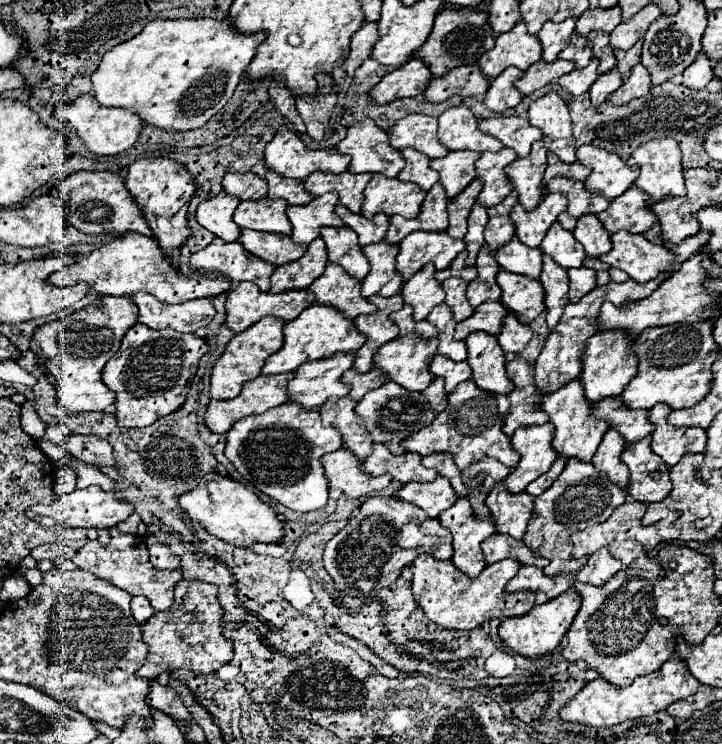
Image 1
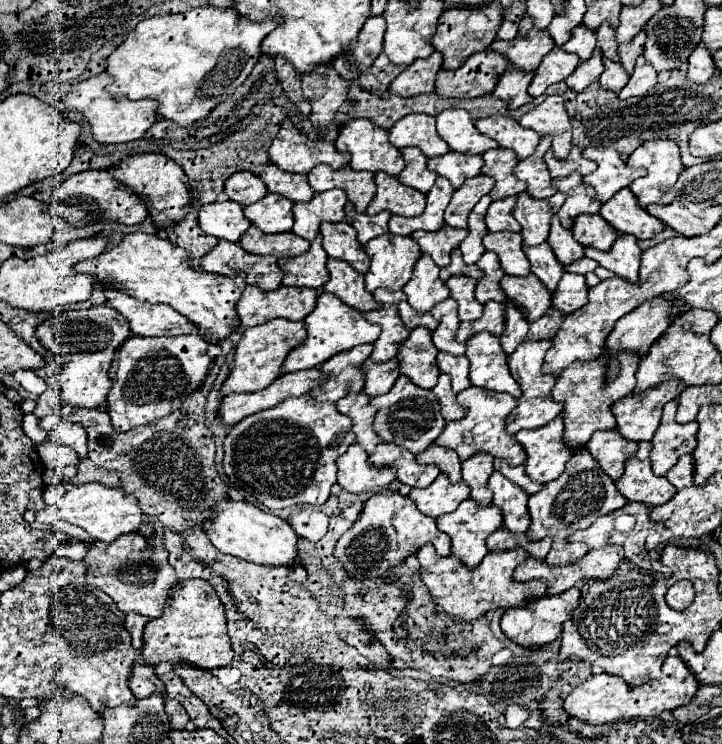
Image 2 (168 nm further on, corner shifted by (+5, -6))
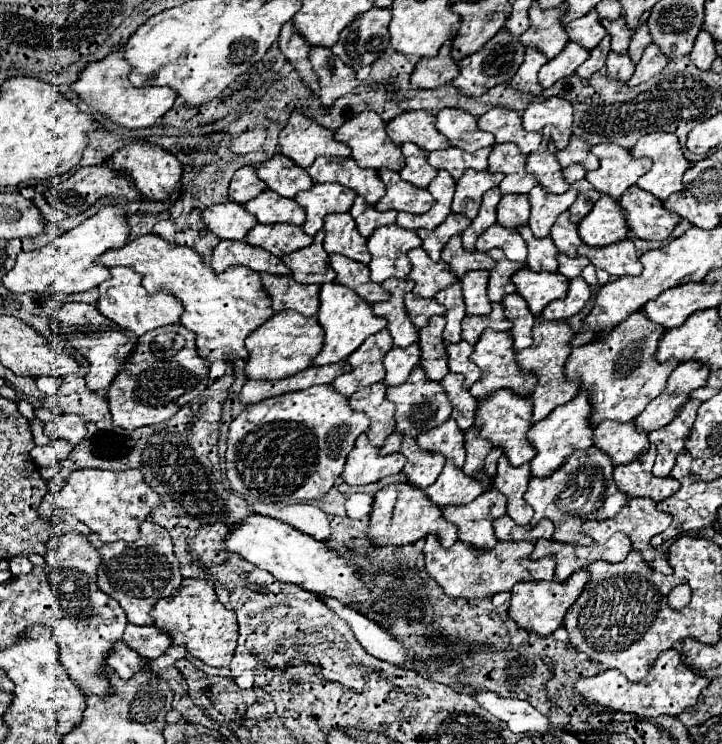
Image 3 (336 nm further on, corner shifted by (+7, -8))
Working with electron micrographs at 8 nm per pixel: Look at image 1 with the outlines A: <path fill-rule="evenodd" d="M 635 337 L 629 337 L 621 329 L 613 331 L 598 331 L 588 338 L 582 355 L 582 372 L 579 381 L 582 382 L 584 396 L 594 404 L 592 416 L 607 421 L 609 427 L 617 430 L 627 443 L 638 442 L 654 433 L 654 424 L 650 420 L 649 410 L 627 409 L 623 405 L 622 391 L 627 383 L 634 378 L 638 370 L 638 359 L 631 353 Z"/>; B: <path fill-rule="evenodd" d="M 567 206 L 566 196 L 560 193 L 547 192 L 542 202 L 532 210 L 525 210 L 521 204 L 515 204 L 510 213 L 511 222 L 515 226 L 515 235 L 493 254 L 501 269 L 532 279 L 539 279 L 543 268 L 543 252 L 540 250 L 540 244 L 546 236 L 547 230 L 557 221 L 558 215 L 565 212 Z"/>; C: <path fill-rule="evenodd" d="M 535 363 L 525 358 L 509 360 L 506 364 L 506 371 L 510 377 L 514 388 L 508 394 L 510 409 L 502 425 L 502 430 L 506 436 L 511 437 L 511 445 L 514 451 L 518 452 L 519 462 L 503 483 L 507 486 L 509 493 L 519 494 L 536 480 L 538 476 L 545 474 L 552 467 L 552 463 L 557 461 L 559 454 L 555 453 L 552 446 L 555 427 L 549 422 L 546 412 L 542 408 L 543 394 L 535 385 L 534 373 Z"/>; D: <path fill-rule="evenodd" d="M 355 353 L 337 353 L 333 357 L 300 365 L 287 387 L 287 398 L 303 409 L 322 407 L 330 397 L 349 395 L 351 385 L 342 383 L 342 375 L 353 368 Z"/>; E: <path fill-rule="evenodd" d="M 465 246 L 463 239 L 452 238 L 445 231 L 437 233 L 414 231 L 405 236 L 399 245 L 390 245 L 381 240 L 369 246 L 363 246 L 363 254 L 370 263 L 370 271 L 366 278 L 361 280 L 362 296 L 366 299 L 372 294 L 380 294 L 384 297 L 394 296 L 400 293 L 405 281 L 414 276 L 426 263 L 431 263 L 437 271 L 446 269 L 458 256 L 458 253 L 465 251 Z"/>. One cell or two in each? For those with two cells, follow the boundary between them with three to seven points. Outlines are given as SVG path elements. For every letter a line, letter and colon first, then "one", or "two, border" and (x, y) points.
A: two, border (621, 395), (604, 397), (594, 404)
B: two, border (514, 235), (530, 247), (539, 247)
C: two, border (548, 421), (518, 427), (510, 436)
D: one
E: two, border (399, 245), (395, 261), (397, 271), (404, 281)

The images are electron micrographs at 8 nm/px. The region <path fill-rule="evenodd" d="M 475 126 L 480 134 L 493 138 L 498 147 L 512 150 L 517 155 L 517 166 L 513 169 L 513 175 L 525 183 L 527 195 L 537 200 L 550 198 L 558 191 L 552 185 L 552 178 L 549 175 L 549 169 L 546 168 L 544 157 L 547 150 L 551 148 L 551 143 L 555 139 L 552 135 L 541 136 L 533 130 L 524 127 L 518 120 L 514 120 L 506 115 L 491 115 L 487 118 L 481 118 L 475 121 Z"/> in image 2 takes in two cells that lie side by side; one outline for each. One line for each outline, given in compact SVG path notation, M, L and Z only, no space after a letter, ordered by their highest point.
M491 115L475 121L480 134L493 138L498 147L512 150L517 159L525 160L537 149L542 136L506 115Z
M546 135L541 138L537 149L525 160L520 160L513 169L513 175L525 183L527 195L537 200L550 198L558 191L552 185L549 169L546 168L544 157L555 138Z

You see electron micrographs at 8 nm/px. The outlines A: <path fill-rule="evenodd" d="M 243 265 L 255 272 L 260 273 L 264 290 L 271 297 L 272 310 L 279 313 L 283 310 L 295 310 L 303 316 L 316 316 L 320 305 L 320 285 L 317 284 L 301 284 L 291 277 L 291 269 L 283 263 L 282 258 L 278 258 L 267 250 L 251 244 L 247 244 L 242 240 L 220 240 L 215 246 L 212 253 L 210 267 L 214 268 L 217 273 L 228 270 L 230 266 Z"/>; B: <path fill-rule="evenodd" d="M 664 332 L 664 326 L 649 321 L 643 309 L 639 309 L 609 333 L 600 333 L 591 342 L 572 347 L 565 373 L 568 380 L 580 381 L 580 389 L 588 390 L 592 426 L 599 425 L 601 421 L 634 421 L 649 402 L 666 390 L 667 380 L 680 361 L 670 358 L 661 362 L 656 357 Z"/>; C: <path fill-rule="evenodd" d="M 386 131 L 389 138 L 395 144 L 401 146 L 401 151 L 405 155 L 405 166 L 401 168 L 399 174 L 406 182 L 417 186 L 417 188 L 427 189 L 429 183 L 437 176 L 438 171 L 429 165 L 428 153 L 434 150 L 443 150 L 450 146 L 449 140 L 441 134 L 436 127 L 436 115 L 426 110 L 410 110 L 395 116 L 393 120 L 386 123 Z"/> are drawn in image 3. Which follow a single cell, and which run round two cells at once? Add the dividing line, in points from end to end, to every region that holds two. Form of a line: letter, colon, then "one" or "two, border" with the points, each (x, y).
A: two, border (260, 273), (266, 271), (268, 273), (290, 275)
B: one
C: two, border (401, 146), (407, 141), (411, 141), (427, 153)

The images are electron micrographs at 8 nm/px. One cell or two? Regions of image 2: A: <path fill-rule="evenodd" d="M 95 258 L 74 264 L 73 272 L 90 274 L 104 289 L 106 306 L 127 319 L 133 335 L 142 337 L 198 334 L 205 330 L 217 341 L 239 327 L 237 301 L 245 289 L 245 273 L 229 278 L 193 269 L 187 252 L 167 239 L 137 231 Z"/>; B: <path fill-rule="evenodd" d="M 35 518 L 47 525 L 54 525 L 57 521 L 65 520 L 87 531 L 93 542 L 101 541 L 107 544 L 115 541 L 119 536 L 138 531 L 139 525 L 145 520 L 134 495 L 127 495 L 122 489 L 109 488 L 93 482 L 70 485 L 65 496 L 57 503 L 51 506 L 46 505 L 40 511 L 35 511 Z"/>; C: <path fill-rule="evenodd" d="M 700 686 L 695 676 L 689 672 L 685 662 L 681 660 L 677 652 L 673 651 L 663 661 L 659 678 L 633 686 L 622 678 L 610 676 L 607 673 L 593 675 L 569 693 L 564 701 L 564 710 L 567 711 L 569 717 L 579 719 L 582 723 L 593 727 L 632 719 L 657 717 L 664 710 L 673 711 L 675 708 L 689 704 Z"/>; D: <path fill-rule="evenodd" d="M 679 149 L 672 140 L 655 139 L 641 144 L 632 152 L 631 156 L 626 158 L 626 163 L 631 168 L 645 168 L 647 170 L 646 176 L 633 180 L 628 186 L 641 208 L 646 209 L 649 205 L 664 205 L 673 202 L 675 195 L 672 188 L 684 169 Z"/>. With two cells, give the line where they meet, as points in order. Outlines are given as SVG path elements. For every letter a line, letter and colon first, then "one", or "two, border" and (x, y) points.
A: two, border (104, 289), (109, 287), (119, 289), (138, 299), (166, 303), (200, 329)
B: one
C: one
D: one

